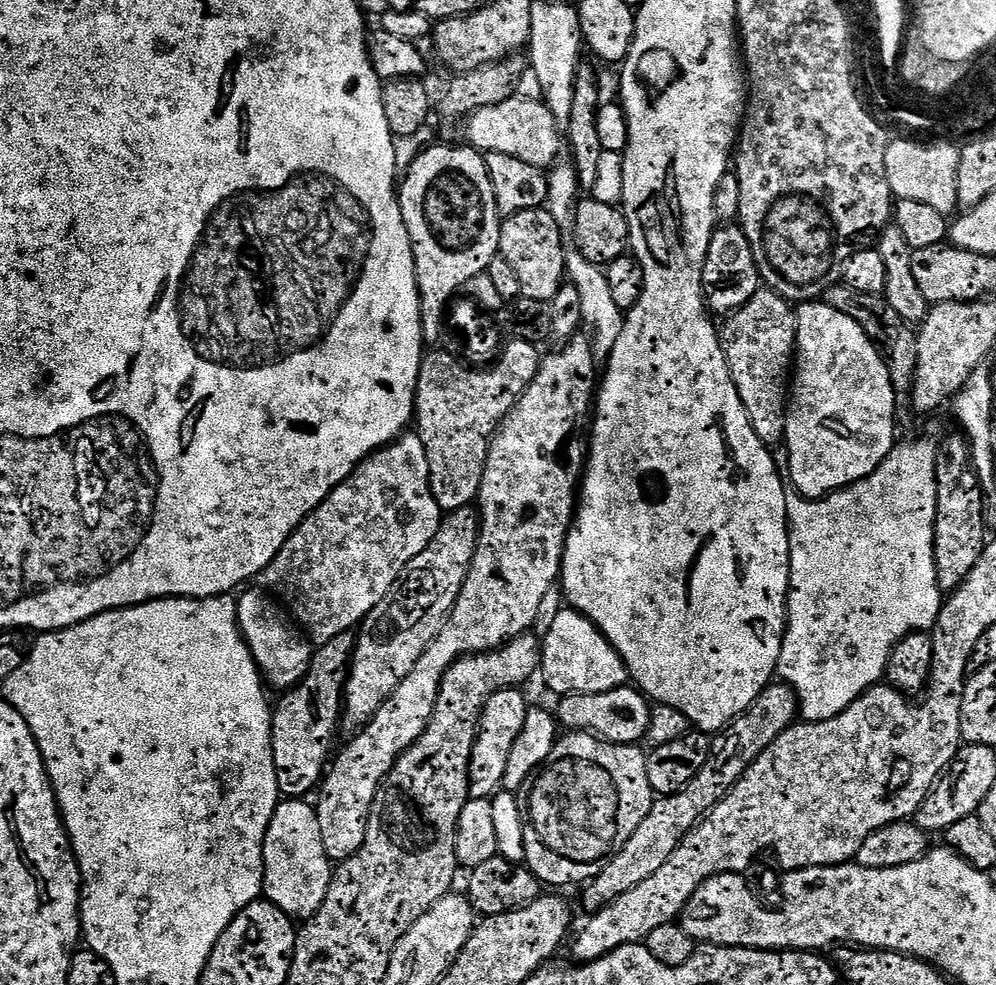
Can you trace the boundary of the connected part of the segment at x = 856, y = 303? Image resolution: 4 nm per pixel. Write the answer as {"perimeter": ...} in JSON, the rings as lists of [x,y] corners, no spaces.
{"perimeter":[[[843,282],[835,283],[829,283],[823,289],[823,291],[825,290],[824,296],[822,296],[823,303],[828,304],[834,310],[838,310],[850,318],[854,318],[854,322],[858,322],[864,327],[865,332],[879,345],[880,356],[884,359],[886,367],[888,367],[890,382],[894,386],[897,397],[911,397],[914,374],[918,366],[917,333],[913,331],[908,321],[903,320],[896,313],[894,306],[890,306],[890,302],[885,300],[883,295],[875,292],[854,290],[849,284]]]}

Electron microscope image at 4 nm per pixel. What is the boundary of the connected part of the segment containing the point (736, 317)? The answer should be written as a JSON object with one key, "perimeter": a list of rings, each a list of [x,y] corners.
{"perimeter":[[[761,290],[747,300],[742,307],[727,317],[728,320],[719,329],[720,345],[726,354],[726,362],[730,366],[730,378],[738,390],[738,398],[742,398],[742,406],[746,410],[746,418],[750,418],[750,426],[762,443],[775,446],[784,438],[786,430],[786,413],[790,399],[790,377],[794,372],[796,355],[796,308],[785,300],[778,292]]]}

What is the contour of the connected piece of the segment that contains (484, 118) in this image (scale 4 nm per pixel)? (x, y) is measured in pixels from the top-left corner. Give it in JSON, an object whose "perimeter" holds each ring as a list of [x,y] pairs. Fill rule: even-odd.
{"perimeter":[[[516,94],[506,102],[473,112],[467,117],[467,124],[467,143],[481,153],[510,154],[510,158],[522,158],[522,162],[530,162],[530,166],[548,170],[560,152],[561,129],[547,104],[540,100],[529,100]]]}

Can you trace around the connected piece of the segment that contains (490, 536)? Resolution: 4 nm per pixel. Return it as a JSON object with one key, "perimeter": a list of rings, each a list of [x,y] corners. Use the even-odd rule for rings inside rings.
{"perimeter":[[[576,334],[567,341],[557,352],[552,352],[543,357],[540,361],[536,373],[532,380],[526,386],[526,390],[516,400],[516,405],[510,409],[507,414],[504,415],[503,420],[496,428],[496,433],[492,435],[491,440],[488,441],[488,457],[484,463],[484,473],[482,474],[482,482],[480,483],[480,494],[478,497],[478,519],[480,522],[480,531],[476,537],[476,549],[474,550],[474,558],[472,564],[468,567],[468,573],[464,578],[464,584],[460,587],[460,593],[456,599],[456,605],[448,613],[444,625],[440,627],[440,632],[435,636],[433,640],[426,646],[426,650],[422,654],[422,658],[418,658],[418,662],[414,666],[414,670],[410,670],[410,674],[406,674],[406,678],[401,684],[394,690],[394,694],[390,694],[388,701],[381,706],[381,708],[372,715],[372,719],[367,724],[363,725],[355,733],[356,736],[340,753],[336,756],[336,761],[331,761],[330,767],[327,769],[326,775],[323,777],[322,783],[319,785],[318,793],[320,792],[320,801],[315,801],[315,819],[317,826],[320,829],[320,840],[322,846],[325,848],[325,854],[332,862],[343,862],[349,860],[353,854],[362,846],[362,842],[366,838],[366,822],[368,821],[368,815],[370,814],[370,806],[374,802],[376,797],[376,791],[378,786],[384,781],[384,778],[389,770],[394,766],[394,762],[398,759],[408,747],[411,746],[417,738],[426,731],[428,723],[432,717],[432,711],[436,705],[436,699],[438,698],[438,690],[440,689],[440,683],[442,678],[446,674],[446,670],[452,665],[455,660],[460,659],[461,656],[471,656],[478,652],[490,652],[493,648],[500,648],[503,644],[508,643],[509,640],[514,639],[516,636],[525,635],[535,625],[536,619],[539,618],[539,606],[542,603],[542,598],[545,597],[546,592],[550,590],[552,585],[557,583],[560,575],[560,563],[564,557],[564,543],[568,537],[568,530],[571,527],[574,519],[574,507],[578,502],[577,494],[578,488],[574,483],[572,484],[572,472],[566,465],[560,461],[560,451],[564,448],[564,443],[572,436],[572,431],[579,426],[584,420],[584,415],[591,413],[594,408],[594,397],[598,391],[598,361],[596,355],[592,352],[592,345],[587,335]]]}

